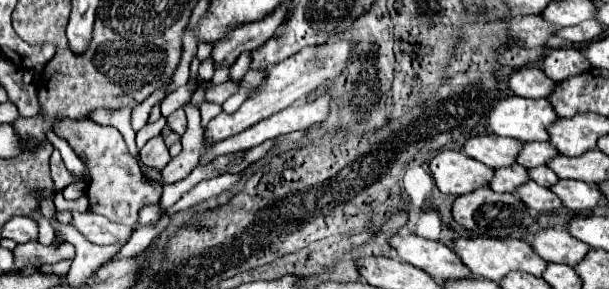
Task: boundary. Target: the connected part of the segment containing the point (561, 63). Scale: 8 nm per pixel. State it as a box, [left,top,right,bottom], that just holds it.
[542,49,592,81]

